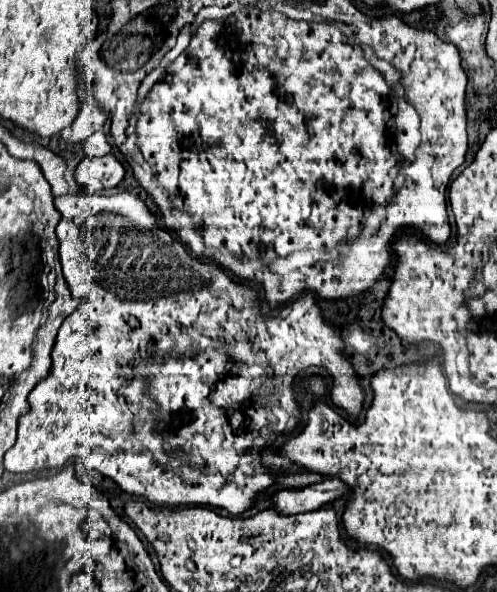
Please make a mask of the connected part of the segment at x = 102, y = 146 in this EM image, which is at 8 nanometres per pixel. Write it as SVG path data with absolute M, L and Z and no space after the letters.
M94 132L92 136L88 136L88 140L86 140L86 154L88 156L106 156L110 152L112 152L112 148L110 148L104 132Z

